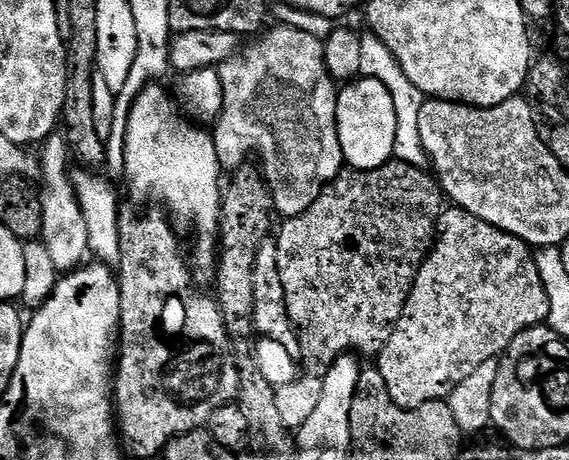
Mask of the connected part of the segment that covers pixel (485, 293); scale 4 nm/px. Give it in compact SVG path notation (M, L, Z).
M445 207L440 213L438 239L433 243L432 251L429 252L428 257L424 260L424 265L420 267L420 273L416 275L412 293L406 302L399 322L393 328L386 346L378 354L378 361L380 360L378 370L386 382L386 390L390 394L390 398L395 404L403 408L417 408L431 400L442 400L451 396L458 385L466 382L466 378L470 378L470 374L474 374L474 370L478 370L478 366L482 366L482 362L496 360L497 357L505 352L510 346L510 342L514 342L514 338L518 334L522 334L527 328L543 325L548 319L549 310L550 302L548 301L546 288L542 284L542 277L536 265L536 258L533 249L526 241L520 240L518 237L509 234L509 232L502 231L500 228L495 228L490 222L470 214L464 208Z

